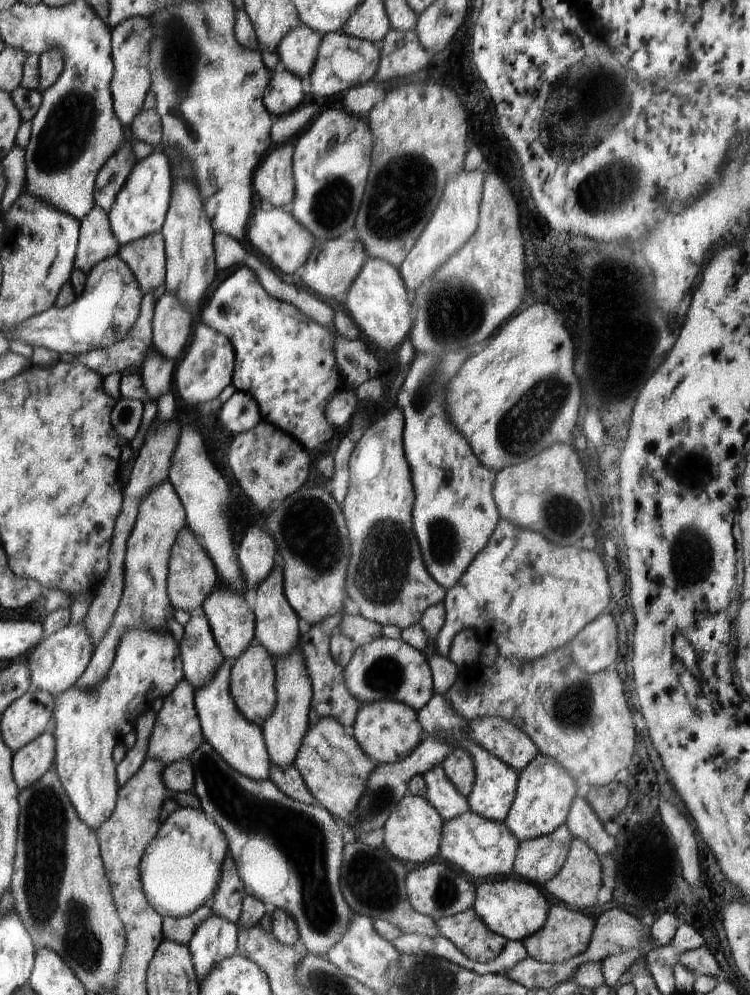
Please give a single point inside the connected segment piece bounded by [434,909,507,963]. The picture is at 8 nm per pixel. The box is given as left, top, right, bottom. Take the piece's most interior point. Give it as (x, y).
(465, 930)

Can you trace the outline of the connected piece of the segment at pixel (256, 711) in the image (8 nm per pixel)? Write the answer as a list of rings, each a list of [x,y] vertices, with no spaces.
[[[250,644],[230,668],[230,694],[238,708],[238,712],[249,722],[262,727],[262,724],[270,718],[274,706],[276,706],[276,674],[274,658],[260,646]]]

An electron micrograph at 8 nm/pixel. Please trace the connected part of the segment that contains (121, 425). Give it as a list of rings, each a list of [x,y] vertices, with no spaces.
[[[121,396],[116,402],[112,413],[110,414],[112,427],[117,435],[122,436],[128,443],[133,440],[138,430],[143,416],[143,403],[134,398],[125,398]]]

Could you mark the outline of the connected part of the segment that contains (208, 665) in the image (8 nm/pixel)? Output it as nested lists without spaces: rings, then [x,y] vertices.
[[[202,610],[192,613],[192,620],[184,627],[184,631],[184,637],[179,643],[182,674],[184,680],[196,690],[206,686],[206,682],[218,674],[224,658]]]

